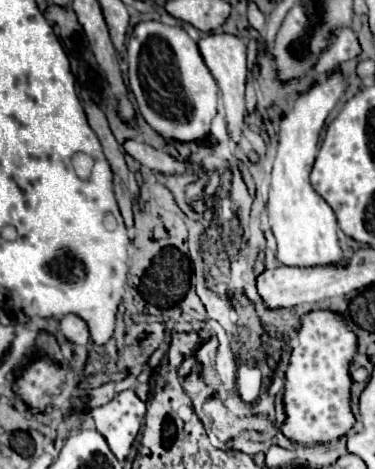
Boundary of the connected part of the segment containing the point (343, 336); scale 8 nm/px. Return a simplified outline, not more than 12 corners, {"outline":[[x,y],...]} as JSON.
{"outline":[[304,316],[286,370],[284,434],[330,442],[354,426],[356,334]]}

